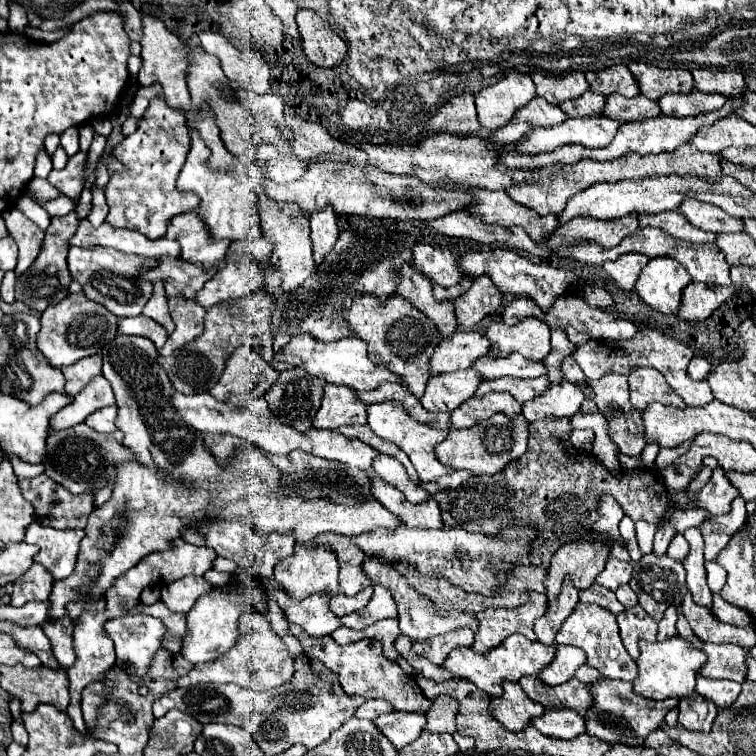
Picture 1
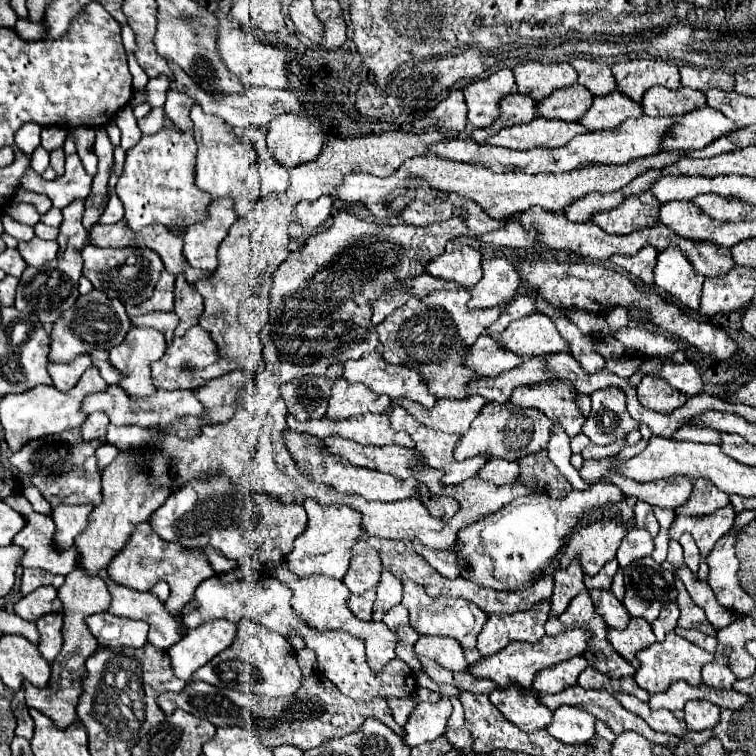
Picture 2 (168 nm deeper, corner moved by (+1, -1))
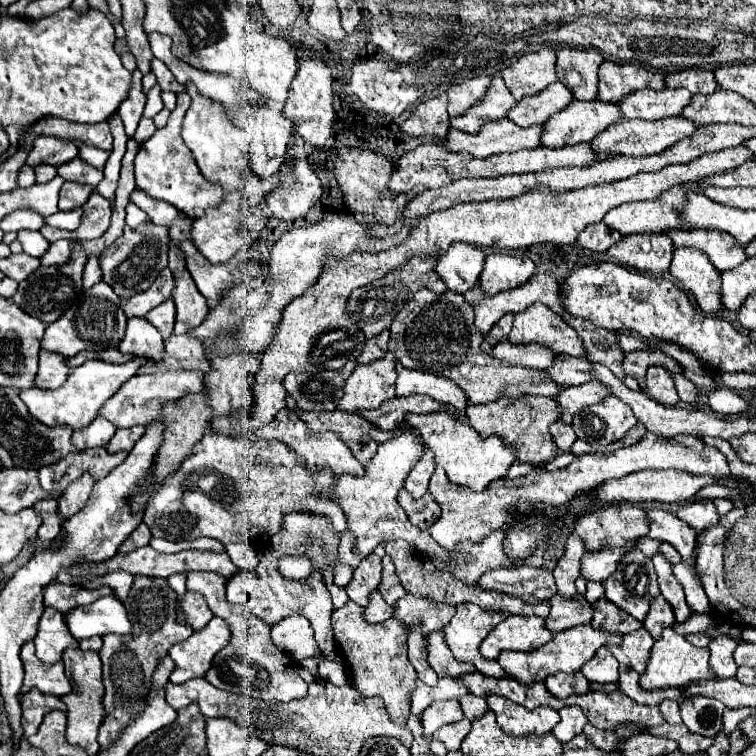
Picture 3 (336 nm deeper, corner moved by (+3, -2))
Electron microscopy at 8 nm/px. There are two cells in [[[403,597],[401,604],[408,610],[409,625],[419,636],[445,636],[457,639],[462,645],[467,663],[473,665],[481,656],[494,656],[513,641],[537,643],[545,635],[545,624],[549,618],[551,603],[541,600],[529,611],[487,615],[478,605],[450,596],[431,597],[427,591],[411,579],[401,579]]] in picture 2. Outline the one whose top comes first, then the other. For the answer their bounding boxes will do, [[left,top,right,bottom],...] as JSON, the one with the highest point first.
[[401,579,489,665],[477,600,550,656]]

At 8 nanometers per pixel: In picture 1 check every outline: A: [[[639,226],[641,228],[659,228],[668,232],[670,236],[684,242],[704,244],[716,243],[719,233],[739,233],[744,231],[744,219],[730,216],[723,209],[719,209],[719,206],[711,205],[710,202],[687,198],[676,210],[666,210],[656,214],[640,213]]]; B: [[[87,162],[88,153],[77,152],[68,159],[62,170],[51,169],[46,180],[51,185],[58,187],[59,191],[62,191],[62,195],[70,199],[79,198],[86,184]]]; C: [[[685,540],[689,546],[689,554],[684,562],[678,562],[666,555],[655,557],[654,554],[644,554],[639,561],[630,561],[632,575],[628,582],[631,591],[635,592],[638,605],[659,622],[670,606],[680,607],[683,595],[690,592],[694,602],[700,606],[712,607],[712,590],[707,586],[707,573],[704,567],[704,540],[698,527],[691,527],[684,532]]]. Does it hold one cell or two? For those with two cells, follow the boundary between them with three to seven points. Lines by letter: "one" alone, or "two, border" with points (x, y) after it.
A: two, border (678, 210), (691, 224), (706, 231), (713, 231), (717, 235)
B: one
C: two, border (682, 562), (685, 570), (685, 585), (689, 591)

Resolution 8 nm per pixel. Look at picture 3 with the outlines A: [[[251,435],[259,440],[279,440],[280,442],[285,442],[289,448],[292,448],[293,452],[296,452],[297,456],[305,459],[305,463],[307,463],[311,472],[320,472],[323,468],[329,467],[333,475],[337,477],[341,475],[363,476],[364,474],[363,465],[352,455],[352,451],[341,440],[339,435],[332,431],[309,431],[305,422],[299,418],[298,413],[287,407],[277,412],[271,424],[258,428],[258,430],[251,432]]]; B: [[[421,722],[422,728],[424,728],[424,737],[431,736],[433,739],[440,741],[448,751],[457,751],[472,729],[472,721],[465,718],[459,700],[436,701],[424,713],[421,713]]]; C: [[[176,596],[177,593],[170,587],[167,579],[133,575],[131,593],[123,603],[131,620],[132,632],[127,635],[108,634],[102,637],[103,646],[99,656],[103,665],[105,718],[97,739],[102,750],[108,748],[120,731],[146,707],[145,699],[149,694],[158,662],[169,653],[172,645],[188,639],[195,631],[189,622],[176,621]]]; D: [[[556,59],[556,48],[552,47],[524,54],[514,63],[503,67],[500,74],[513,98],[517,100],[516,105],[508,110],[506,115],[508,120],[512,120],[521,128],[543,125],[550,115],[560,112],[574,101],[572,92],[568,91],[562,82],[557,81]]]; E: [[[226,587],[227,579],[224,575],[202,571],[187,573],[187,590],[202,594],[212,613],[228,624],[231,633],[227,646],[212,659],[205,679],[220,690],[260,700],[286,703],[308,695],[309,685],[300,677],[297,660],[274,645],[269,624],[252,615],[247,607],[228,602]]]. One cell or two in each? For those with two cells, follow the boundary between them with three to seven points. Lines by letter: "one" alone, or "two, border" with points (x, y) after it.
A: one
B: two, border (464, 717), (456, 722), (440, 727), (433, 736)
C: one
D: two, border (557, 81), (552, 81), (536, 93), (525, 95), (517, 101)
E: one

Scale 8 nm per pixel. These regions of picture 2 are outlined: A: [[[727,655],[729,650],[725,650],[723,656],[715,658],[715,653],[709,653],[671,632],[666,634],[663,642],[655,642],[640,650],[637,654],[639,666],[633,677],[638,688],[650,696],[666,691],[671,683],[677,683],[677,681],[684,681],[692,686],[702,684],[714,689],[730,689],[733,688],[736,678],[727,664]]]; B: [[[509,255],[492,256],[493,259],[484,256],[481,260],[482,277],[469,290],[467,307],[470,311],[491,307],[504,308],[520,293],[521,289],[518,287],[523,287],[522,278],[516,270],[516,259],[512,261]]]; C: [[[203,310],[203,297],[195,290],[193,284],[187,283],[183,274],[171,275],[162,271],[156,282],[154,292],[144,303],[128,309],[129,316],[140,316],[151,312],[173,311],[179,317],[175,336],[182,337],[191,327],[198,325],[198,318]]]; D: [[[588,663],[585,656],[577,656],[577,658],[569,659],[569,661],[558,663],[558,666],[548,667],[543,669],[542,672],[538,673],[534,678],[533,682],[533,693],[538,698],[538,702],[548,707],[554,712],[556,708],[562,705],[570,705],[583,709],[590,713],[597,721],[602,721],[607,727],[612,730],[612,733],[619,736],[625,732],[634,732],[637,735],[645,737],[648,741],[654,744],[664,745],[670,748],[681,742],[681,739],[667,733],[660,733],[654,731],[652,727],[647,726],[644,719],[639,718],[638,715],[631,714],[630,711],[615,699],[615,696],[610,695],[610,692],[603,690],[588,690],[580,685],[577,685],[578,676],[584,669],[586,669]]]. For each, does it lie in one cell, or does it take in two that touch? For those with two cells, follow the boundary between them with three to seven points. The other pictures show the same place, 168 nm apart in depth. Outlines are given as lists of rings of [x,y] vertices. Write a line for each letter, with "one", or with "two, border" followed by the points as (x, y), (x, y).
A: two, border (715, 658), (701, 669), (701, 683)
B: one
C: two, border (175, 278), (172, 290), (173, 310)
D: two, border (576, 684), (571, 684), (554, 693), (538, 691), (534, 693)

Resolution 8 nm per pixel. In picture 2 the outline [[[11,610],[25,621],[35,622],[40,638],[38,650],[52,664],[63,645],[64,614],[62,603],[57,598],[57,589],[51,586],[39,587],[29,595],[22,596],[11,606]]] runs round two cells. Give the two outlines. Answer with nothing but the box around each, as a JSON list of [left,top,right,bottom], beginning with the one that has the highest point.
[[11,586,63,622],[37,612,64,664]]

